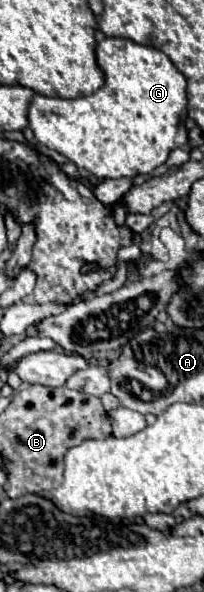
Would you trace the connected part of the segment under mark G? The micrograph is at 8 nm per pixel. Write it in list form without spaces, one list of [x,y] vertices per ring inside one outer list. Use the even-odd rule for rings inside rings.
[[[105,37],[97,43],[95,57],[97,65],[105,75],[103,87],[91,95],[77,99],[35,95],[29,103],[29,129],[41,145],[65,155],[79,169],[87,169],[97,179],[117,179],[153,173],[155,167],[167,161],[173,149],[187,145],[187,81],[163,51],[133,43],[131,39]]]

